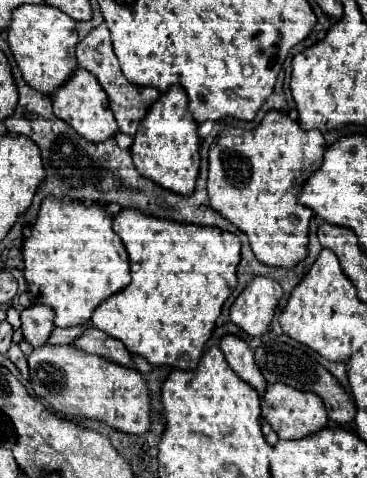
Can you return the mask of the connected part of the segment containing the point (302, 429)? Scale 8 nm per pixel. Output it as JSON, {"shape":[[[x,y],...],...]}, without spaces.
{"shape":[[[270,384],[264,398],[262,398],[262,414],[268,420],[268,424],[276,430],[276,434],[284,440],[298,440],[310,434],[316,434],[318,430],[326,428],[328,416],[324,410],[324,402],[312,392],[300,392],[292,386],[284,384]]]}

